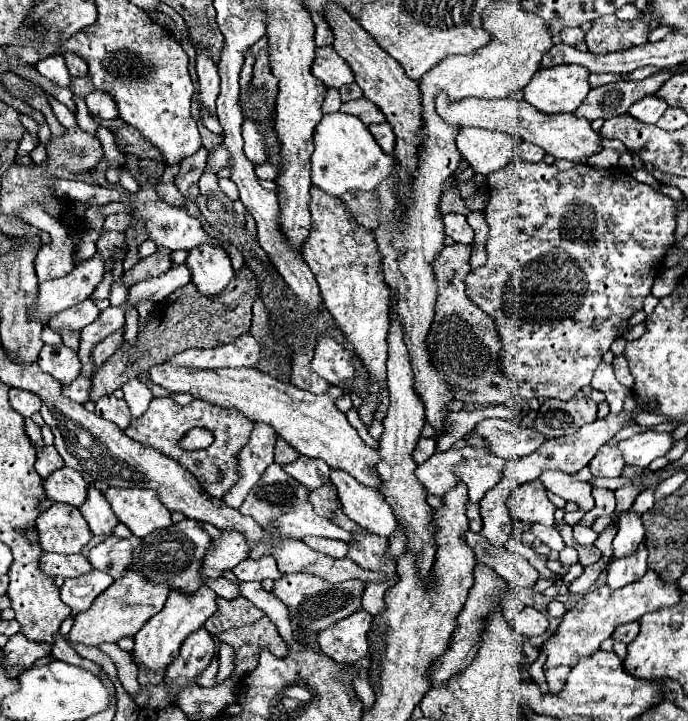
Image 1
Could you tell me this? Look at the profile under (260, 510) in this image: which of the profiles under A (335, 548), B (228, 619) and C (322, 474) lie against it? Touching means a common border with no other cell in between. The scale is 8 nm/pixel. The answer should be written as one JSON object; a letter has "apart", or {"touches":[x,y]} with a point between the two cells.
{"A":{"touches":[325,537]},"B":"apart","C":{"touches":[294,478]}}

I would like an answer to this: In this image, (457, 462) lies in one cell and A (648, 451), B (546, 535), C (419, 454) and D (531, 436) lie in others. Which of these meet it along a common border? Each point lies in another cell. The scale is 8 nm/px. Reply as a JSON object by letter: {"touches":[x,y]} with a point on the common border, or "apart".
{"A":"apart","B":"apart","C":{"touches":[427,458]},"D":{"touches":[494,454]}}

